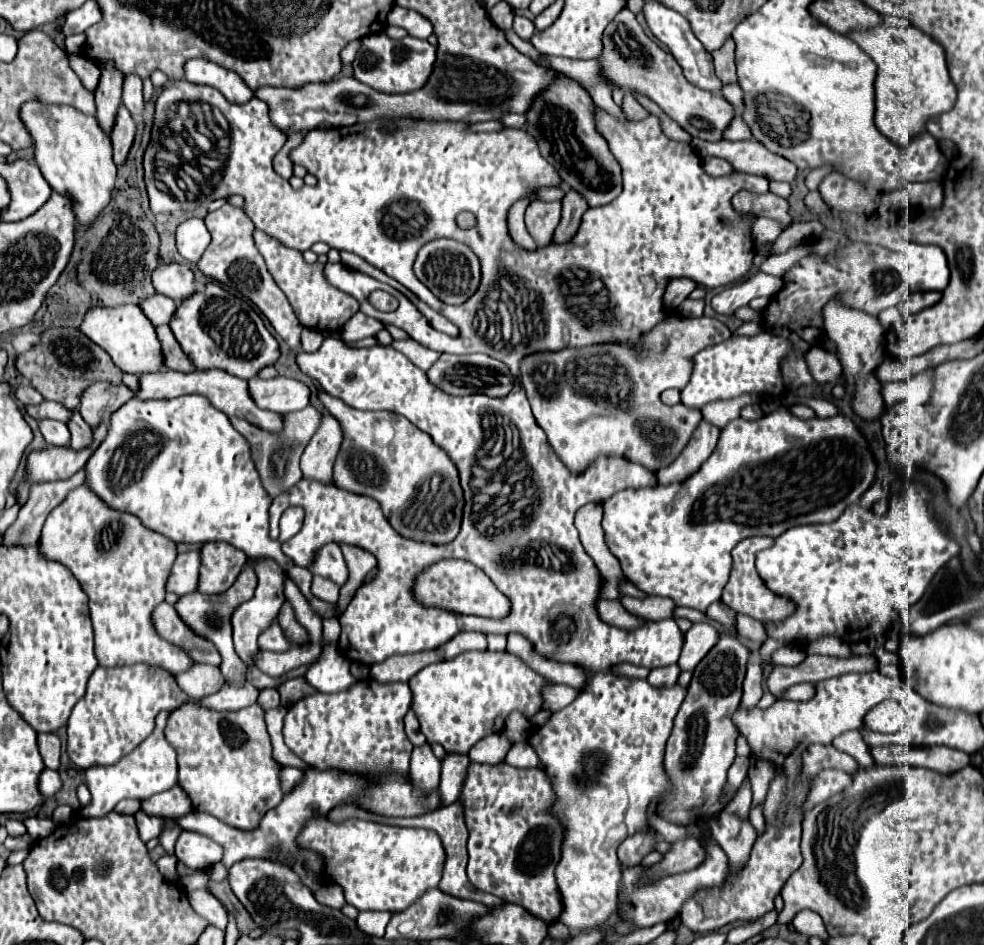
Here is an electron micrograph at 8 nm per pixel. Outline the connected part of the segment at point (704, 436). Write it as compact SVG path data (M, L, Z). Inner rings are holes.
M701 422L699 430L695 430L691 442L687 444L687 450L683 450L683 454L671 466L657 472L659 484L669 486L675 482L685 482L689 476L693 476L701 468L701 464L713 454L719 434L719 428Z

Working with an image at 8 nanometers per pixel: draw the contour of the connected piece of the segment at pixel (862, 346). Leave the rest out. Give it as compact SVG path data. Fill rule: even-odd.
M831 298L823 306L823 328L839 350L843 374L853 378L855 382L853 410L867 420L879 418L883 414L883 398L881 398L881 384L873 376L873 370L885 358L885 328L881 326L879 318L873 314L865 314L863 310L849 308L843 302L839 302L839 298Z

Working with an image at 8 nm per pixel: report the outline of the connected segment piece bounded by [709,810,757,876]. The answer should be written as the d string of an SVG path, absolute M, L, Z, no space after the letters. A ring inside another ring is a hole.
M717 814L711 820L711 832L717 844L725 850L729 864L731 864L731 874L739 874L747 866L747 860L751 856L753 844L757 840L757 832L751 826L751 822L743 822L733 814Z

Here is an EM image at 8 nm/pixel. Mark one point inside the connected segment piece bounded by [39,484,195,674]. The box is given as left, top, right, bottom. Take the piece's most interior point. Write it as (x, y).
(123, 566)

